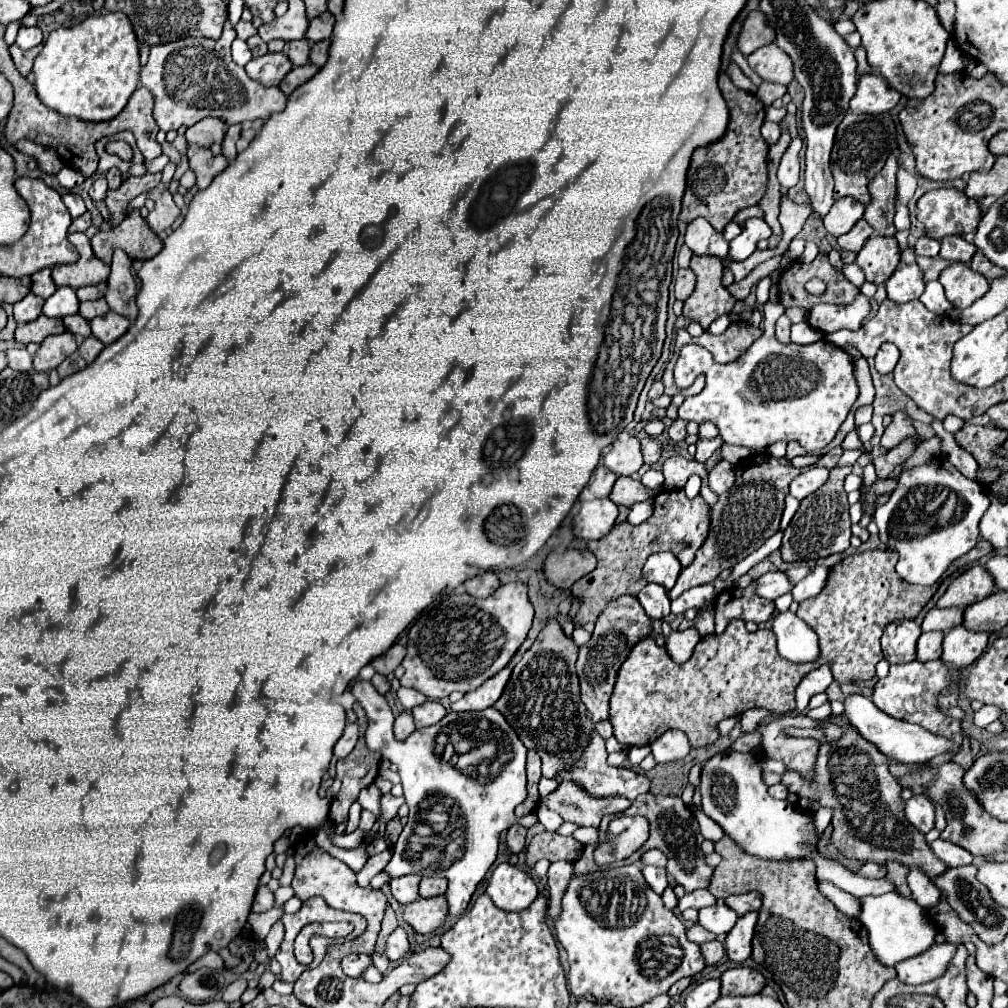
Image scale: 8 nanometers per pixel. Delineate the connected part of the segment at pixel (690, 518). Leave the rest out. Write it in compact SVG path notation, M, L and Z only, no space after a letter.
M664 490L654 498L654 514L642 522L640 526L632 526L628 522L616 524L610 534L602 540L588 542L588 550L594 552L598 566L586 578L580 578L572 586L572 594L580 600L580 608L574 626L584 626L586 622L596 622L600 612L606 608L610 600L620 598L622 594L636 596L646 580L642 578L642 566L646 558L654 552L672 552L682 566L688 566L694 560L696 550L706 540L710 528L710 506L702 496L686 498L684 490Z

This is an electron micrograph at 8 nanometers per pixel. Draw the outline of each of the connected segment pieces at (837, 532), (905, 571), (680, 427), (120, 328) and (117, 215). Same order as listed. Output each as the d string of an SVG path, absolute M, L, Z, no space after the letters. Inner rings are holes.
M852 466L830 470L828 482L818 488L814 494L802 500L800 510L794 514L790 526L784 532L784 540L780 546L780 554L784 562L798 560L816 560L830 554L844 552L850 546L850 516L848 516L848 498L844 490L844 478L852 472Z
M936 456L922 466L902 472L890 500L884 506L876 508L874 522L878 524L878 536L882 544L900 554L900 560L896 564L898 576L910 584L932 586L956 558L964 556L976 546L976 542L980 540L978 524L989 506L990 499L977 482L964 478L944 456Z
M674 420L672 422L672 426L670 426L670 430L668 430L668 434L670 434L670 438L674 440L674 442L682 442L684 438L686 438L686 422L684 420Z
M112 310L108 314L104 314L104 316L98 316L98 318L90 320L92 334L104 344L116 342L128 330L128 326L130 326L130 322L126 318L122 318L120 314L112 312Z
M160 172L158 174L146 174L140 178L128 178L116 190L108 190L104 202L112 214L112 226L116 226L124 220L124 212L126 212L126 206L130 200L134 200L138 194L144 194L144 192L156 188L158 184L160 184Z

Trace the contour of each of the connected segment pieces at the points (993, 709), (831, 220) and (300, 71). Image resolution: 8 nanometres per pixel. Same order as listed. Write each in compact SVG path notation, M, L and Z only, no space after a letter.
M982 706L978 712L974 712L974 724L980 728L986 728L990 722L998 720L1002 716L1002 708L998 706Z
M846 196L834 202L832 210L824 216L824 226L828 234L842 236L854 228L854 224L862 218L862 214L864 214L864 206L860 202L854 202L854 198Z
M304 64L304 66L292 68L292 70L286 74L286 78L280 82L280 90L282 90L284 94L292 94L294 88L298 88L298 86L304 84L304 82L308 82L308 80L316 74L314 68L318 68L318 66L314 66L314 64Z

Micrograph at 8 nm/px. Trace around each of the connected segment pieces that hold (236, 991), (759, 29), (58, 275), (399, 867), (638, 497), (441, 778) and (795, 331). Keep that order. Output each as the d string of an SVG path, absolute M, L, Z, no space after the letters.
M238 978L238 980L234 980L224 992L222 992L222 1000L226 1000L226 1002L234 1002L234 1000L240 1000L240 996L242 996L242 992L246 990L246 986L248 986L248 982L244 980L244 978Z
M752 12L740 32L738 38L738 48L744 56L750 56L754 50L772 44L776 40L776 32L774 28L768 24L766 16L762 12Z
M82 232L68 234L68 240L80 252L80 260L74 264L58 264L52 268L52 278L54 278L56 286L70 286L76 290L76 288L92 286L92 284L106 280L110 274L110 268L94 256L86 234L82 234Z
M406 826L406 828L404 828L404 832L400 834L400 838L398 838L396 846L394 846L394 856L392 856L392 860L388 862L388 866L384 868L384 872L386 872L390 878L406 876L408 874L412 874L412 872L422 874L422 872L420 872L422 868L412 866L412 862L404 858L404 852L406 852L406 848L408 848L408 836L410 836L410 834L412 834L412 826Z
M619 476L614 484L614 490L610 494L610 500L618 506L626 506L632 508L632 504L636 502L644 502L651 499L656 492L648 490L642 486L642 482L632 480L629 476Z
M356 682L352 686L352 694L358 700L358 704L366 710L366 716L368 716L368 730L366 730L368 748L380 752L384 758L388 758L392 764L398 766L398 774L402 778L402 788L404 788L404 798L406 798L408 806L414 810L414 814L416 814L418 804L428 794L446 794L452 800L460 802L460 810L466 820L464 854L460 860L456 860L446 870L442 870L442 876L448 878L448 890L444 894L448 900L448 914L462 916L468 908L468 902L470 902L476 886L482 882L488 868L496 860L500 832L510 828L516 822L514 808L526 800L526 794L528 794L526 792L526 748L520 742L518 734L510 728L510 724L498 710L486 708L482 712L470 714L470 716L478 716L478 718L488 718L510 738L512 758L504 764L504 768L496 768L494 774L472 774L472 776L462 774L458 768L449 763L442 763L440 757L434 754L438 724L434 724L430 728L414 730L406 742L396 742L393 732L395 716L386 702L386 698L374 690L372 682Z
M798 322L798 324L792 324L792 342L794 344L812 344L816 340L822 340L824 334L814 330L808 322Z

